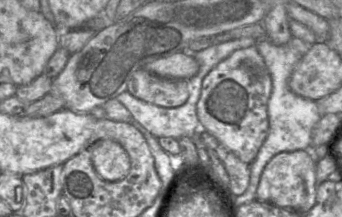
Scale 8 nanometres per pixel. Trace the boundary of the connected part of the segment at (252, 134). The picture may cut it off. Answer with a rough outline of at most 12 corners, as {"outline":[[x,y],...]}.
{"outline":[[256,45],[204,78],[201,129],[250,165],[269,132]]}

